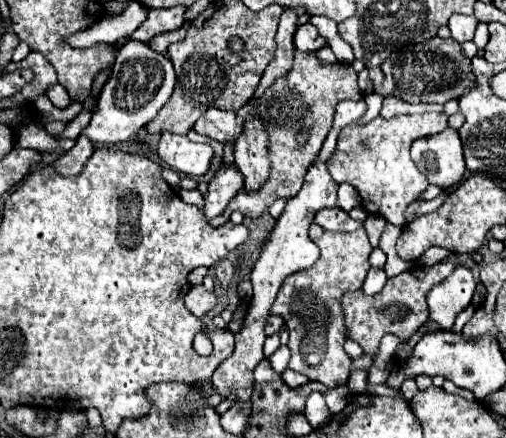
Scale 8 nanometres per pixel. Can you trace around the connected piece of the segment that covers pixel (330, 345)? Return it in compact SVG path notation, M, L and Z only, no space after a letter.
M316 223L310 225L310 239L320 247L318 261L310 269L294 273L282 283L272 309L286 309L282 315L284 319L290 319L292 315L294 355L288 367L304 373L310 381L336 387L344 385L350 375L350 357L344 353L346 327L340 299L346 291L356 291L362 287L370 269L368 255L372 253L372 245L368 243L364 229L356 229L352 233L334 233Z

